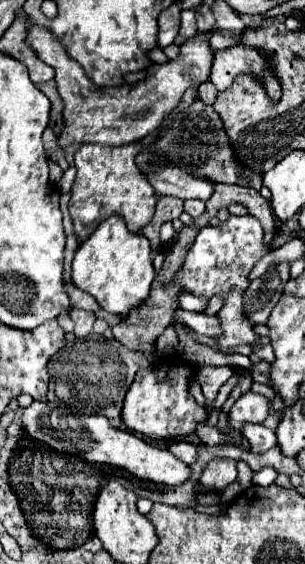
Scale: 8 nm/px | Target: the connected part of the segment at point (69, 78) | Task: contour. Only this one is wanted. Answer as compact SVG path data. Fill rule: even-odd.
M29 21L29 45L37 51L39 59L55 69L55 81L61 89L61 99L65 103L63 117L65 127L59 135L59 145L67 147L71 143L99 143L121 147L143 137L151 135L161 127L165 117L181 103L187 89L197 87L199 83L207 81L209 69L213 63L213 51L209 45L211 33L197 33L195 37L187 39L175 61L167 61L163 65L151 63L143 69L145 79L133 85L119 85L119 87L97 87L87 77L85 71L77 65L77 61L69 59L61 43L43 27L37 27Z

